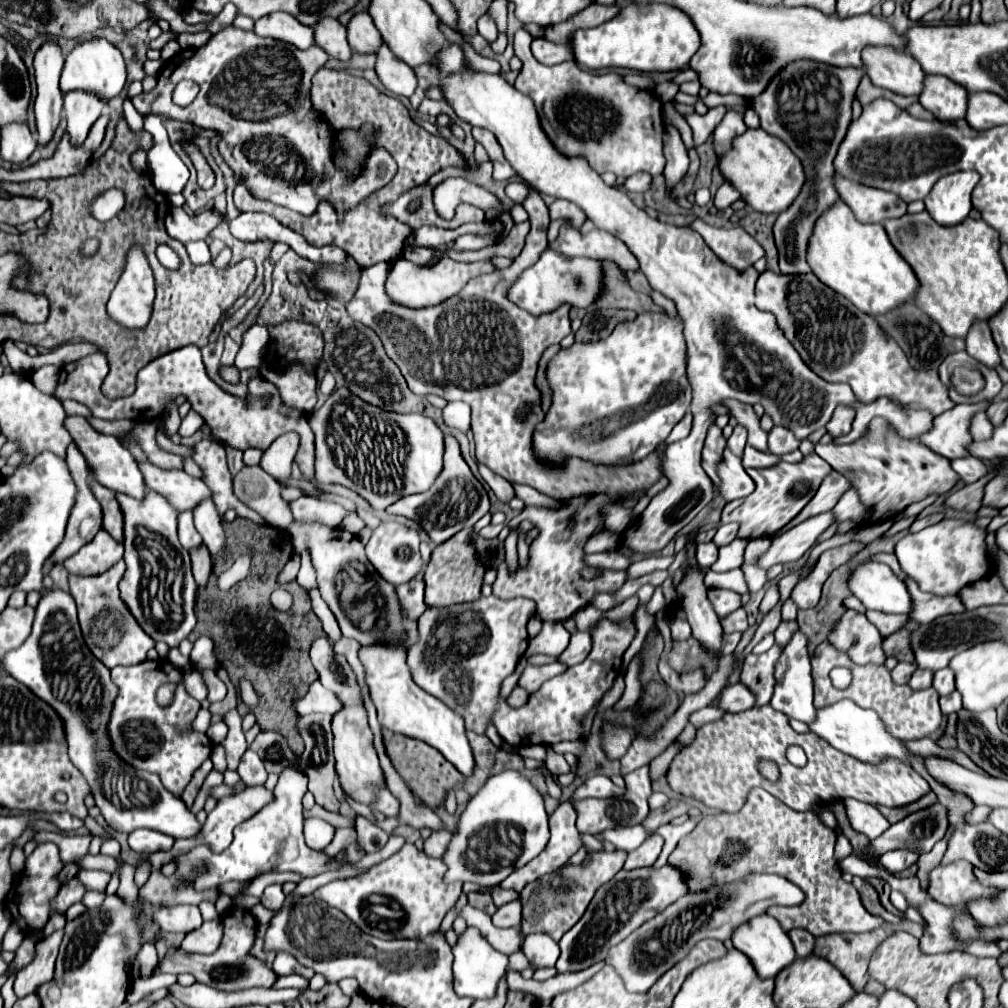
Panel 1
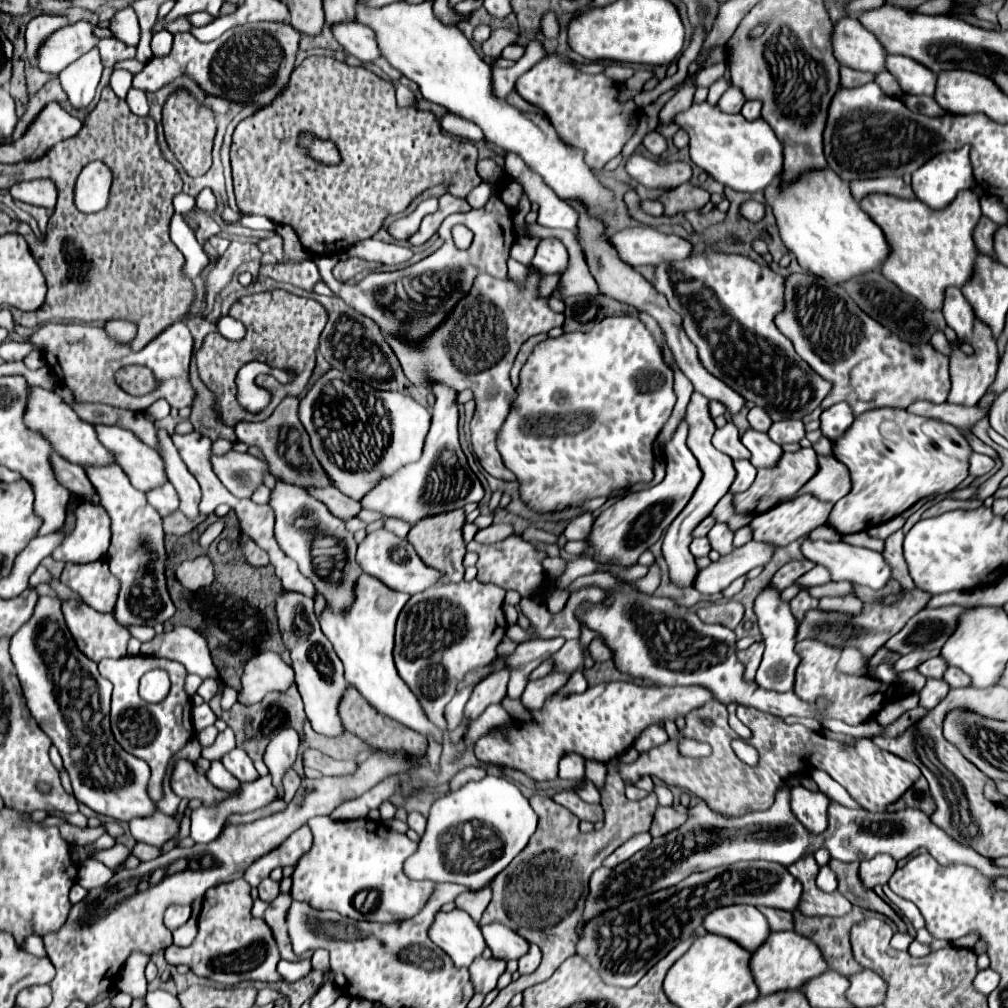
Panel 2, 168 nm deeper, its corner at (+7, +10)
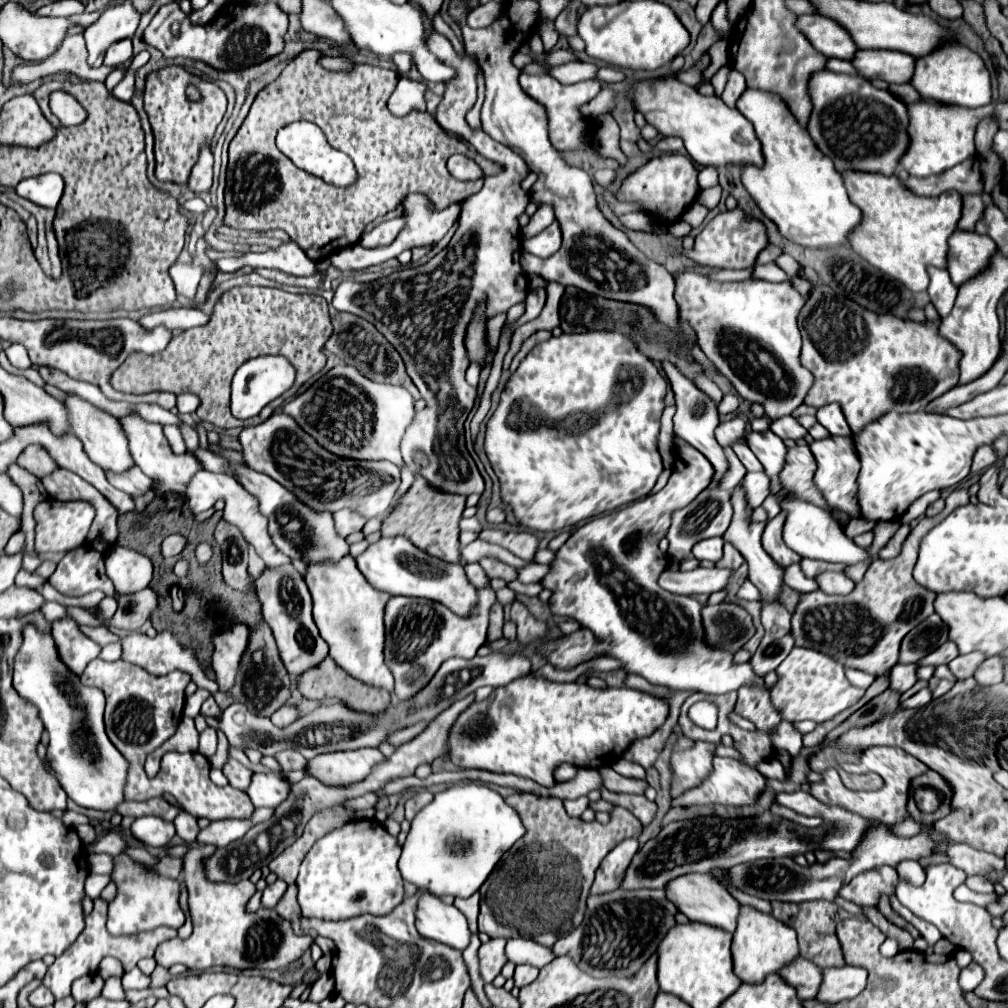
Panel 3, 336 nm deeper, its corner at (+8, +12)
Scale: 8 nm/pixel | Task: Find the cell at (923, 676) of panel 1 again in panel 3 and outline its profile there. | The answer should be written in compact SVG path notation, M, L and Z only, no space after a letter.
M972 652L972 654L962 654L958 658L954 658L948 666L952 668L952 672L958 676L958 678L972 678L976 668L986 660L984 652Z

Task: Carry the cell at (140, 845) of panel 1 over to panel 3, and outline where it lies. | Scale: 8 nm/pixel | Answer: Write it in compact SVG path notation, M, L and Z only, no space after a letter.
M148 816L148 818L136 818L132 828L134 836L144 842L146 846L154 846L154 848L162 848L162 846L168 846L176 832L174 832L174 824L172 822L166 822L162 818L156 818L156 816Z

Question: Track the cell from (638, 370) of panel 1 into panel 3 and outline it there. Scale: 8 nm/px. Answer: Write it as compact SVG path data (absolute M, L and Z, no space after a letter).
M584 332L584 334L562 334L560 338L550 338L538 346L532 348L532 352L522 360L518 370L508 378L500 404L496 412L486 422L486 440L484 450L486 456L500 480L500 494L502 500L512 506L516 520L532 530L542 532L558 532L562 528L572 528L582 520L594 518L598 514L610 512L614 508L620 508L624 504L636 502L640 498L646 498L650 490L654 488L658 476L662 474L662 458L658 452L658 432L660 432L660 416L664 410L664 396L666 396L666 380L658 372L658 368L652 364L650 358L636 352L624 336L616 336L616 332Z

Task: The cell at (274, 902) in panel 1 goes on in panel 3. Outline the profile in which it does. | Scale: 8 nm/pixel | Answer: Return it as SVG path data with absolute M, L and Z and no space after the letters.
M276 880L274 884L268 884L266 890L264 890L264 896L262 896L262 906L268 906L268 908L274 908L278 904L278 900L284 896L288 884L284 884L282 880Z

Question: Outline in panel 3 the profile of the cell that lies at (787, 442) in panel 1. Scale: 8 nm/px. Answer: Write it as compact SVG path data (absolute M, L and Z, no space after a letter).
M782 416L782 418L774 420L772 426L770 426L770 430L776 432L782 440L786 440L786 438L800 440L800 438L804 438L808 434L808 430L804 426L800 426L794 416Z

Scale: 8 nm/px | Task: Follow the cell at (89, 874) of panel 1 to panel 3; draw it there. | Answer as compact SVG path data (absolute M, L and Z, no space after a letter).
M88 874L86 878L86 896L96 900L100 896L100 892L108 886L110 878L108 876L100 876L100 874Z

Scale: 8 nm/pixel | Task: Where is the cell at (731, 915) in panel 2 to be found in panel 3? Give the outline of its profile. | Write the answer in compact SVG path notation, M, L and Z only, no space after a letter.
M684 874L684 876L678 876L666 886L666 896L668 896L668 900L672 900L672 904L678 908L678 912L688 916L688 920L692 920L692 922L712 924L712 926L724 928L728 932L734 932L734 928L736 928L736 916L738 916L740 904L710 874Z

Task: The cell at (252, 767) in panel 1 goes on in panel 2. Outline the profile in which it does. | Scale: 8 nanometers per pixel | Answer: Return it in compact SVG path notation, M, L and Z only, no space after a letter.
M235 748L231 752L227 752L223 758L221 758L223 766L239 780L239 782L249 782L249 780L255 780L259 774L253 766L253 760L249 758L249 754L243 750L243 748Z

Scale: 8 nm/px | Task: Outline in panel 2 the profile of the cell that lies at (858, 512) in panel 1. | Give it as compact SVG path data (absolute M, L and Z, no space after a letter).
M819 456L819 472L803 486L803 490L797 492L797 496L811 492L819 500L835 504L835 500L847 495L851 487L849 470L844 464L835 462L833 456L829 456L829 458Z

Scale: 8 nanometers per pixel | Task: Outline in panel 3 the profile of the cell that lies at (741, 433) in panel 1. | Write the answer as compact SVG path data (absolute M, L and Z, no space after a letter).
M732 442L732 448L734 448L736 456L740 458L740 462L748 468L748 472L762 472L764 470L762 464L760 464L760 460L752 454L752 450L748 446L744 446L740 442Z

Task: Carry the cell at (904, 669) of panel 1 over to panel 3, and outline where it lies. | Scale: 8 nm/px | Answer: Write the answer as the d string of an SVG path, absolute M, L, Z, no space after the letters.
M946 642L946 644L942 644L936 652L928 654L928 656L926 656L922 662L918 662L918 664L920 664L920 666L926 666L926 664L932 664L932 666L948 664L948 662L954 660L958 654L960 654L960 652L958 652L958 646L956 646L954 642Z

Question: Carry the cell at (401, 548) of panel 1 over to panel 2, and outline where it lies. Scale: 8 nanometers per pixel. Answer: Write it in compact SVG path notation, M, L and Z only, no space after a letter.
M379 528L365 536L365 540L359 544L359 550L357 550L357 562L361 564L365 574L371 574L371 576L379 578L383 584L387 584L389 588L401 590L407 594L417 594L421 590L427 590L429 586L437 584L441 578L437 570L423 564L423 560L415 552L415 548L405 538L399 538L397 534L389 532L387 528Z

